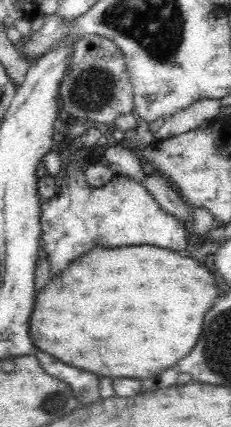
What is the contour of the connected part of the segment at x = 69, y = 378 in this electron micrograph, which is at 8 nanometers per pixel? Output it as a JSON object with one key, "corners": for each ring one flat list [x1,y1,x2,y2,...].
{"corners":[[34,347,32,354,37,357,41,363,42,369,48,375,66,382,72,388,72,394,78,400,78,403,96,402,99,395,98,378,99,376,91,371,81,370,80,368,66,365,52,355,36,349]]}

